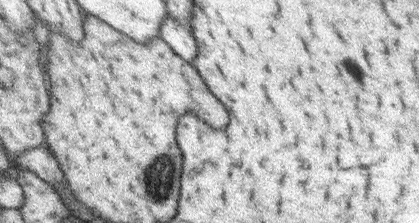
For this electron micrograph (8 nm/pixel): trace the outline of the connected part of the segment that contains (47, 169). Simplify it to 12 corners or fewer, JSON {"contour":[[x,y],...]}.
{"contour":[[48,143],[24,151],[17,163],[63,193],[66,177]]}

